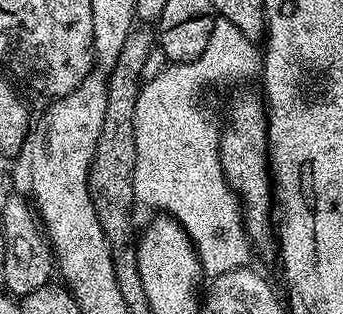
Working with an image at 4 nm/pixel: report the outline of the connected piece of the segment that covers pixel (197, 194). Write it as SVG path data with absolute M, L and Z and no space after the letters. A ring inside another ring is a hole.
M216 16L205 51L192 61L168 64L167 69L140 88L135 101L135 200L140 206L148 205L155 209L151 211L174 218L189 234L208 278L250 266L253 246L243 226L239 197L231 190L221 167L221 125L203 106L203 92L214 85L235 85L254 73L256 76L260 69L261 53L256 42L241 35L229 19Z

